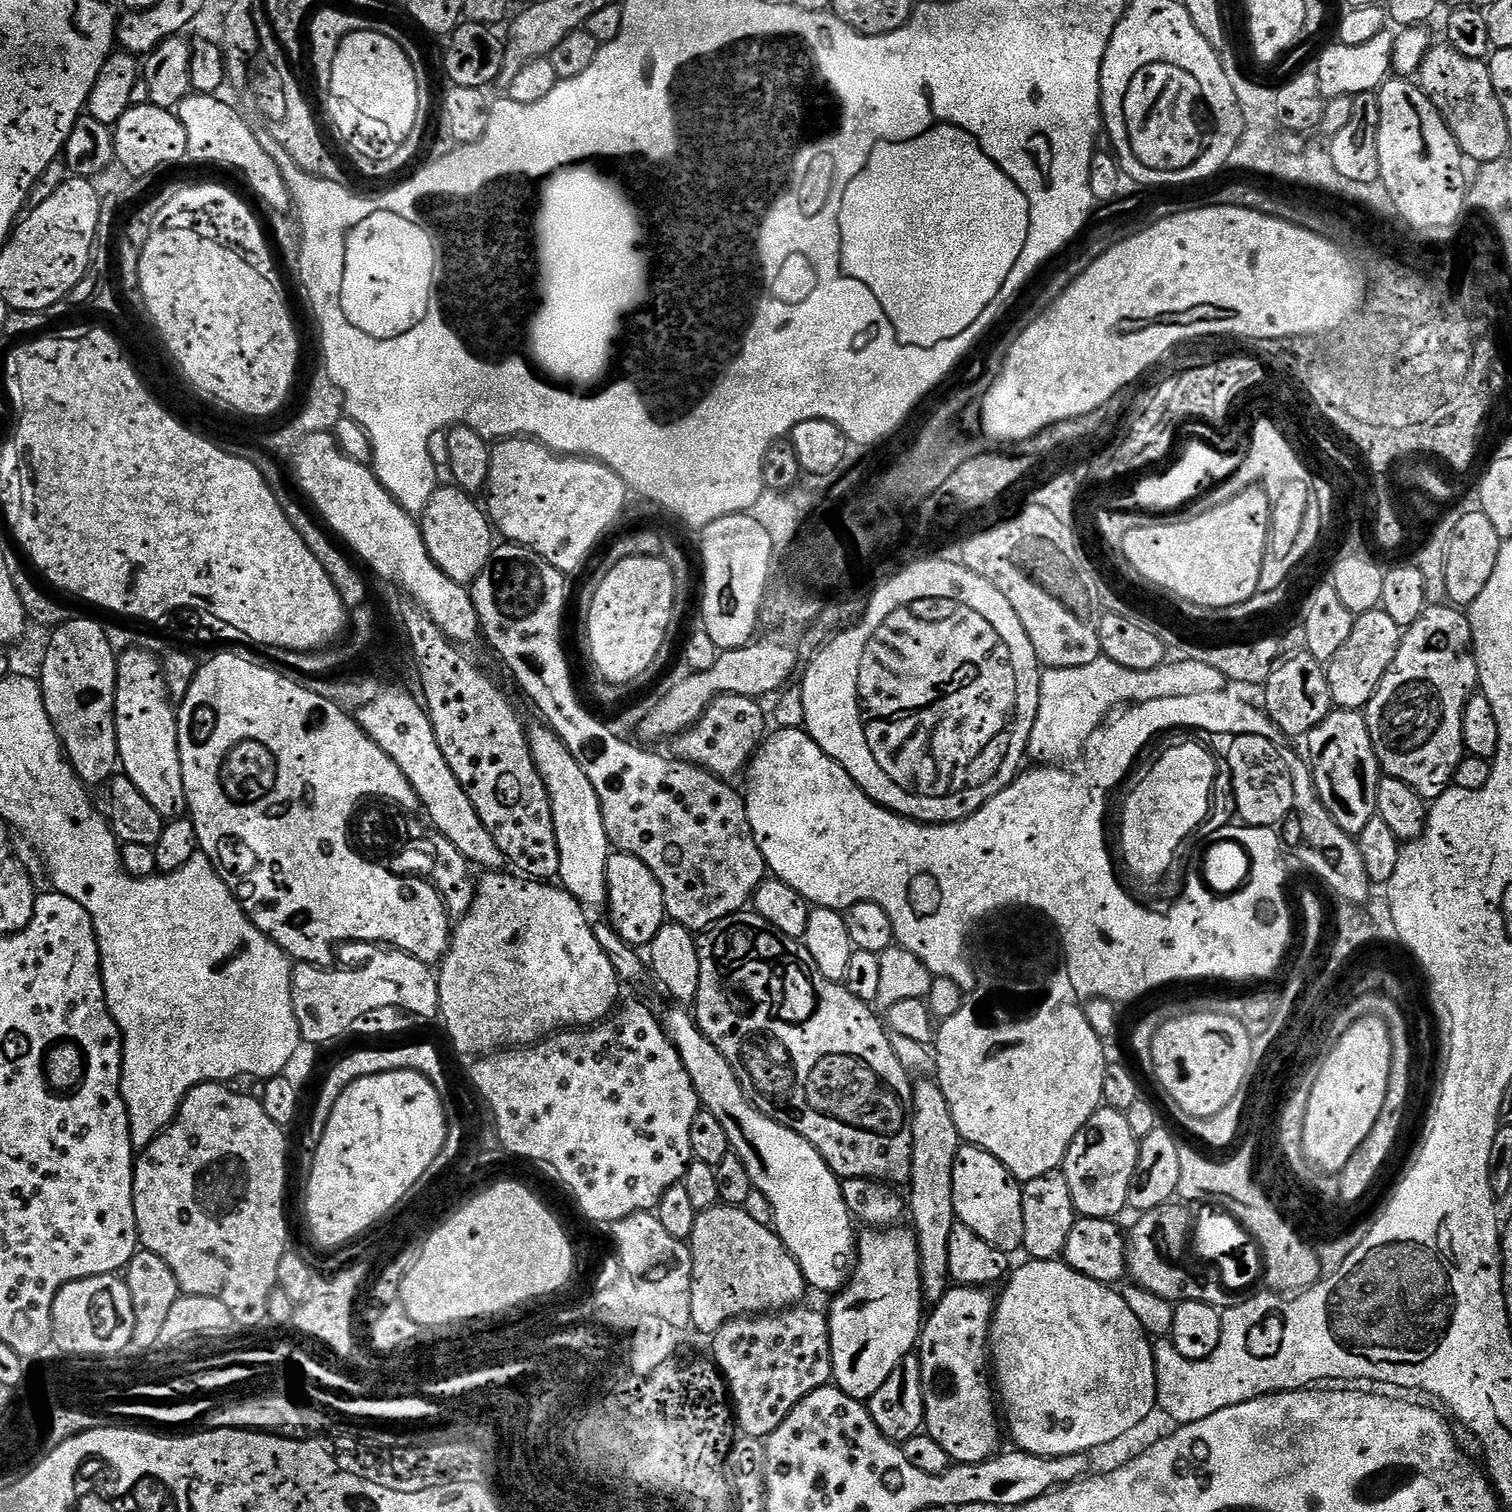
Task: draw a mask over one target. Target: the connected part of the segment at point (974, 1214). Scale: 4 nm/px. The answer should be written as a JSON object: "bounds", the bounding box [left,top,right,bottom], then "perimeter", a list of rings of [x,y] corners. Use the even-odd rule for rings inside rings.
{"bounds":[954,1143,1023,1254],"perimeter":[[[965,1143],[954,1158],[954,1210],[957,1221],[974,1230],[978,1238],[990,1242],[990,1246],[1000,1248],[1009,1254],[1015,1254],[1016,1251],[1019,1253],[1023,1249],[1021,1181],[1012,1176],[1010,1170],[1006,1170],[1006,1166],[1002,1166],[1002,1162],[994,1158],[994,1154],[977,1148],[975,1144]]]}

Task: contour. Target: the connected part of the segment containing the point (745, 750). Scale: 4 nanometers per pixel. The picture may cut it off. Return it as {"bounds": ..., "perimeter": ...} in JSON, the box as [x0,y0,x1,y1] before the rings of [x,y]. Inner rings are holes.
{"bounds":[675,695,765,778],"perimeter":[[[722,695],[712,701],[699,722],[675,737],[675,755],[721,778],[733,778],[745,771],[757,748],[765,739],[761,701],[751,696]]]}

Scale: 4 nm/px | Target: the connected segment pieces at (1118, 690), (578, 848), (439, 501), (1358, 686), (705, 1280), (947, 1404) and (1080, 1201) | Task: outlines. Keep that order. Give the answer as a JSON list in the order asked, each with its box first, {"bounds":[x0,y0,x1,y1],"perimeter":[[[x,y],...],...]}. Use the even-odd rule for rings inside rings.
[{"bounds":[1027,658,1226,762],"perimeter":[[[1107,658],[1090,662],[1090,666],[1070,666],[1069,668],[1044,668],[1040,673],[1040,697],[1038,698],[1038,718],[1034,718],[1034,730],[1030,730],[1027,755],[1036,762],[1068,762],[1080,755],[1085,742],[1094,734],[1099,724],[1104,723],[1109,712],[1117,706],[1128,706],[1133,702],[1143,702],[1154,698],[1172,698],[1190,694],[1222,692],[1226,688],[1226,679],[1218,670],[1196,662],[1177,658],[1165,662],[1153,669],[1130,670]]]},{"bounds":[528,726,610,906],"perimeter":[[[547,726],[528,732],[528,745],[536,763],[538,774],[548,791],[552,802],[554,832],[558,842],[558,862],[560,863],[559,883],[565,892],[585,906],[607,905],[608,879],[606,866],[610,855],[610,845],[606,826],[602,822],[602,806],[598,802],[598,790],[594,790],[590,778],[582,771],[582,766],[570,754],[570,750],[558,738],[558,734]]]},{"bounds":[422,486,494,586],"perimeter":[[[457,486],[437,487],[422,514],[422,531],[428,553],[433,562],[439,566],[454,582],[465,586],[482,574],[492,557],[494,547],[494,528],[486,515],[485,509],[475,504],[473,497]]]},{"bounds":[1326,610,1402,710],"perimeter":[[[1383,610],[1362,612],[1356,616],[1354,630],[1350,630],[1350,638],[1334,654],[1332,660],[1327,661],[1326,669],[1332,695],[1332,703],[1337,709],[1351,708],[1364,710],[1378,690],[1383,675],[1390,669],[1398,653],[1402,629],[1390,614]]]},{"bounds":[690,1206,806,1334],"perimeter":[[[720,1206],[708,1209],[706,1214],[700,1214],[696,1217],[696,1225],[690,1237],[690,1247],[692,1249],[693,1274],[692,1274],[692,1322],[691,1327],[697,1328],[700,1332],[714,1334],[718,1331],[727,1320],[739,1320],[742,1316],[754,1316],[757,1314],[771,1314],[777,1310],[787,1310],[793,1306],[799,1305],[800,1300],[806,1293],[804,1275],[800,1273],[800,1267],[796,1265],[795,1258],[784,1249],[784,1243],[780,1241],[779,1236],[769,1225],[754,1222],[750,1214],[745,1212],[740,1206]]]},{"bounds":[918,1287,1002,1464],"perimeter":[[[949,1287],[944,1297],[927,1313],[920,1329],[918,1359],[924,1391],[924,1428],[926,1434],[934,1438],[942,1450],[946,1450],[949,1461],[957,1464],[977,1464],[989,1460],[997,1455],[1001,1447],[1002,1424],[996,1421],[998,1404],[990,1383],[990,1329],[994,1315],[994,1296],[989,1292],[983,1288]]]},{"bounds":[1062,1108,1138,1220],"perimeter":[[[1108,1108],[1106,1114],[1112,1120],[1104,1120],[1105,1113],[1098,1111],[1082,1130],[1078,1130],[1078,1134],[1074,1134],[1074,1142],[1070,1142],[1062,1165],[1077,1213],[1081,1217],[1093,1216],[1099,1220],[1119,1217],[1119,1212],[1128,1208],[1130,1178],[1134,1178],[1138,1147],[1138,1139],[1127,1120],[1121,1118],[1122,1113]]]}]

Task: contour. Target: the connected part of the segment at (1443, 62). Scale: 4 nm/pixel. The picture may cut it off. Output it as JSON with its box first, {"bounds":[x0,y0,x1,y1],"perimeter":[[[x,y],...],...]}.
{"bounds":[1418,42,1509,165],"perimeter":[[[1447,42],[1433,43],[1420,64],[1418,84],[1439,110],[1469,161],[1476,160],[1477,165],[1482,165],[1509,155],[1506,114],[1502,114],[1502,102],[1494,90],[1494,82],[1490,82],[1490,70],[1484,60],[1466,58],[1462,50],[1454,50]]]}

